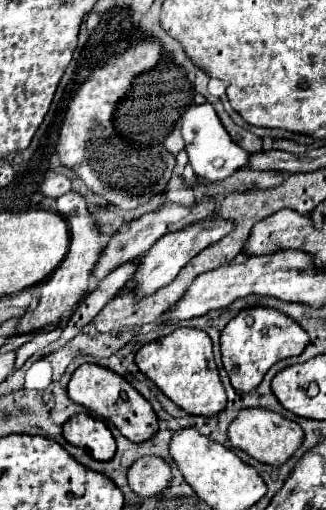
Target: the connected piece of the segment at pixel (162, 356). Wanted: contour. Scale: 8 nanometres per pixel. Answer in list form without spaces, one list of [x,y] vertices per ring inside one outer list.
[[[179,327],[163,339],[147,343],[135,357],[137,367],[147,375],[177,407],[185,413],[215,417],[227,407],[227,393],[221,385],[217,365],[213,361],[211,339],[201,329]]]

